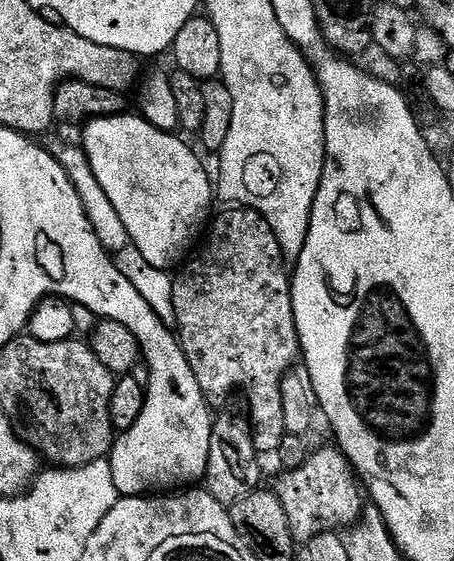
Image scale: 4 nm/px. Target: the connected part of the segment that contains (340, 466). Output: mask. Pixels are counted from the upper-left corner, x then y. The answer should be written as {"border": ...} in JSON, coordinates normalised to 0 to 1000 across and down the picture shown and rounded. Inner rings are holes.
{"border":[[[725,795],[694,811],[689,806],[670,829],[641,840],[623,838],[612,863],[599,868],[604,881],[617,886],[626,911],[634,914],[634,932],[650,963],[665,971],[683,968],[687,957],[705,950],[751,948],[769,941],[802,911],[802,870],[780,834],[771,831],[760,807],[744,802],[742,795]]]}

